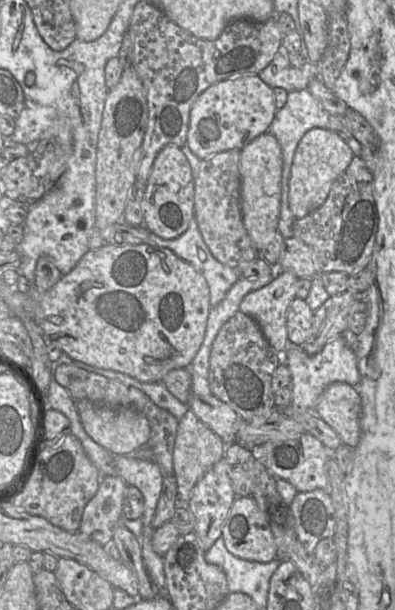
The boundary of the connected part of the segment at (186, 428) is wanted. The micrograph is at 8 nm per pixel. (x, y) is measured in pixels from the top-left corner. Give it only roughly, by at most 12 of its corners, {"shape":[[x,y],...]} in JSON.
{"shape":[[189,409],[173,449],[179,506],[225,456],[226,444]]}

